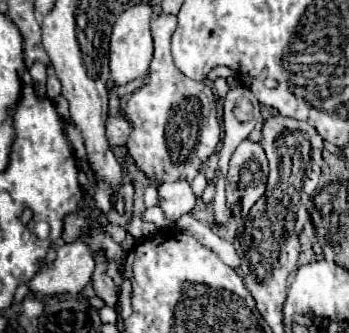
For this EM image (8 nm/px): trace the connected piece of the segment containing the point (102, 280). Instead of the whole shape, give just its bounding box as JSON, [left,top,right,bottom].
[92,256,118,308]

